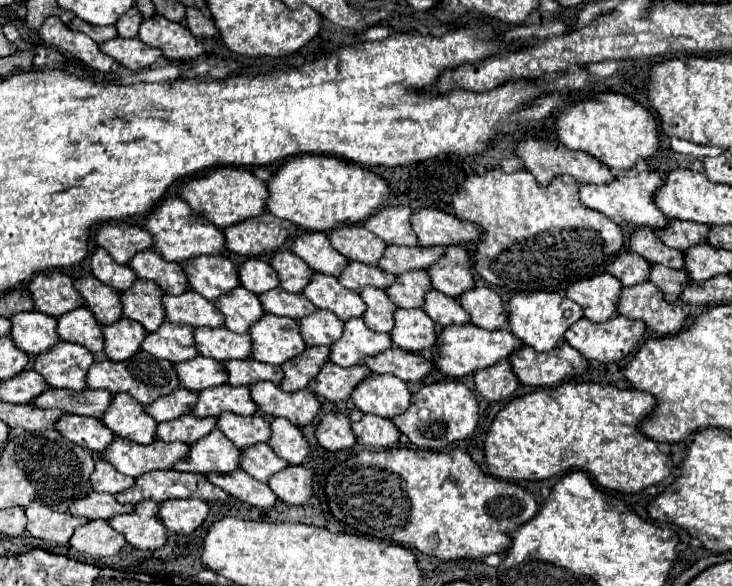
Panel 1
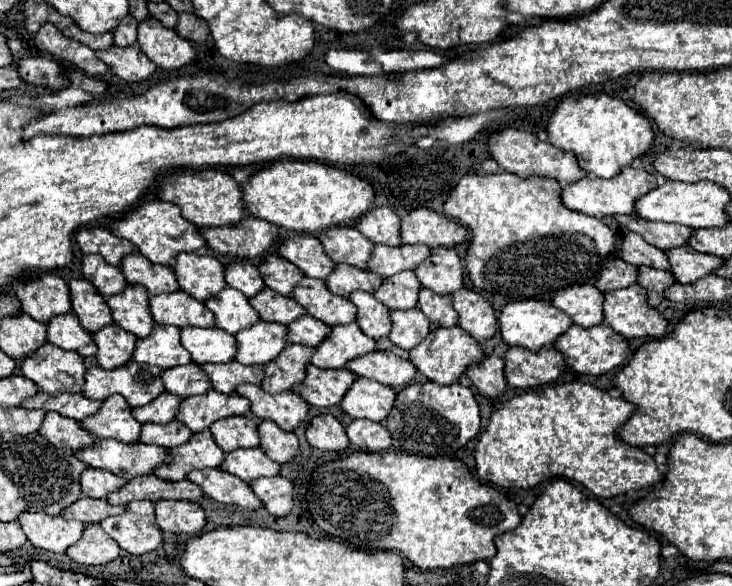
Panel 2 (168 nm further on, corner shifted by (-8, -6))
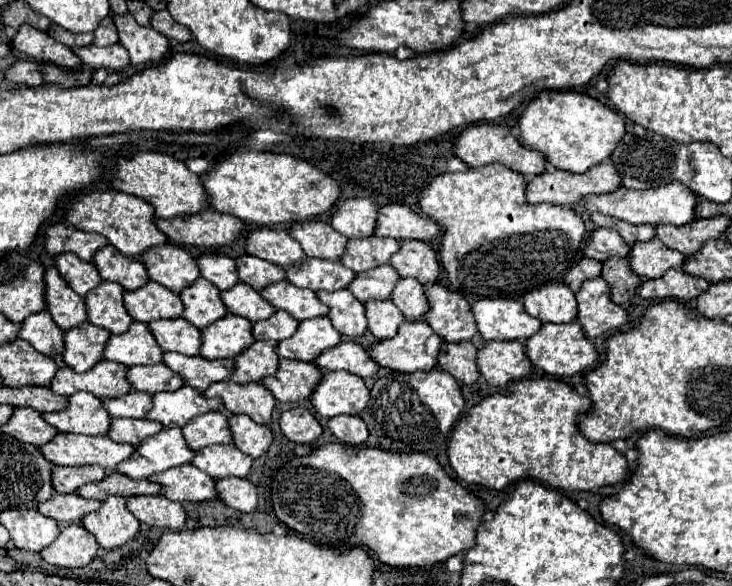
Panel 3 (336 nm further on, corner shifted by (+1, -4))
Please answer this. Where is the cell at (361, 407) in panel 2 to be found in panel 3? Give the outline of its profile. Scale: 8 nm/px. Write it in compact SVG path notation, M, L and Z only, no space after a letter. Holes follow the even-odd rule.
M326 372L314 394L310 396L316 413L322 418L359 415L370 402L366 382L348 372Z

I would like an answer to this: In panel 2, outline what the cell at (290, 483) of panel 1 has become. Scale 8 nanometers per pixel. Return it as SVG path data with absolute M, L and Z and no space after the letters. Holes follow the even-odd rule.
M257 478L249 482L263 508L273 516L287 516L293 508L293 484L287 478Z

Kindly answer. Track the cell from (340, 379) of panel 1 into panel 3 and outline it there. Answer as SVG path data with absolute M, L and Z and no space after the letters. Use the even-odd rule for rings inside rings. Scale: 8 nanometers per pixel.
M280 360L280 368L274 376L262 380L262 384L280 402L308 400L322 380L322 370L316 364L302 364L300 360Z

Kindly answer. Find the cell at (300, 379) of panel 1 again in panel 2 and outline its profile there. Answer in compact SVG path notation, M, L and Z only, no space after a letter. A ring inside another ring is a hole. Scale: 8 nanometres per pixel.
M287 344L285 350L271 362L265 364L265 378L261 388L265 392L287 392L291 386L305 378L305 366L309 364L311 348L301 344Z

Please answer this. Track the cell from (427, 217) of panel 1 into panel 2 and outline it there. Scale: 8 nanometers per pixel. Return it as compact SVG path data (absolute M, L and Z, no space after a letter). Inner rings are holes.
M415 208L401 218L401 242L435 246L457 246L467 238L467 230L455 220L429 208Z

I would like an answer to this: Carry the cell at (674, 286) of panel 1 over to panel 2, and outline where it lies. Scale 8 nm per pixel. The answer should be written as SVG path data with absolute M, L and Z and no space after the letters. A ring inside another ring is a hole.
M639 266L637 272L637 284L641 284L647 290L647 302L649 306L657 306L663 300L663 290L675 284L671 278L671 272L667 270L655 270L651 266Z

